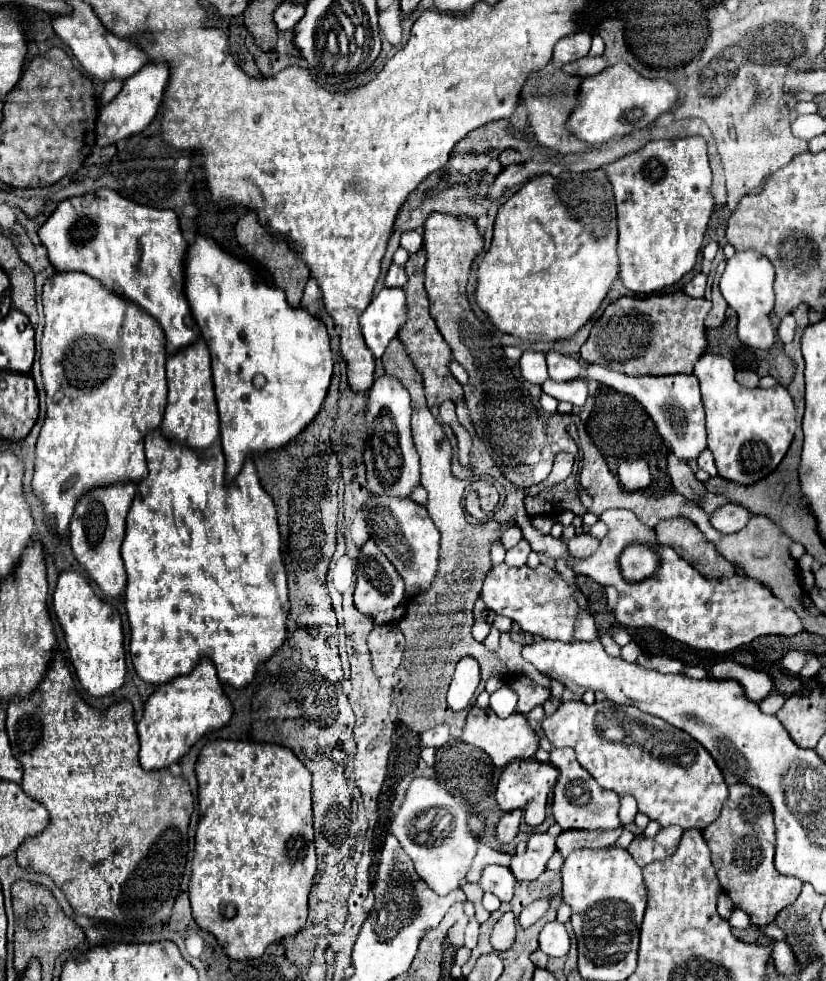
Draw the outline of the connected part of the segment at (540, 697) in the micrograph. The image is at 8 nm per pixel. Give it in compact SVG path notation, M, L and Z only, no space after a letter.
M514 677L510 681L510 687L512 691L518 695L518 705L516 705L516 711L518 713L528 713L532 711L536 705L542 705L548 697L550 697L550 691L546 691L544 687L536 685L534 681L530 681L528 677Z

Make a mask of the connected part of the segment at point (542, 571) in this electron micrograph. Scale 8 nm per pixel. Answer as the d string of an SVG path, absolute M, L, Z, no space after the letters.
M504 563L494 565L484 581L482 595L488 609L492 609L496 615L504 615L512 621L516 621L522 631L528 631L532 635L540 635L542 639L554 639L554 641L576 641L576 621L580 613L580 605L576 601L576 589L564 581L564 577L540 563L536 569L530 569L528 565L520 569L510 569Z

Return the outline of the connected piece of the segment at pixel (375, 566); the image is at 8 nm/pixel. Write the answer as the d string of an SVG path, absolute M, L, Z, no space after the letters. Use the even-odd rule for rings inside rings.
M368 539L366 545L360 549L358 565L356 565L356 579L358 579L358 583L356 583L356 591L354 591L354 605L360 613L364 613L368 617L378 615L380 611L402 607L408 601L408 593L406 593L402 577L398 575L394 565L388 561L388 557L378 549L374 539Z

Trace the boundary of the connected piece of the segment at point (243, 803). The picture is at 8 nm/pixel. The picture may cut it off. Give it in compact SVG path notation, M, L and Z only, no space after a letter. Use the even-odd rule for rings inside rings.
M218 739L208 743L198 761L196 761L196 775L198 775L198 803L200 803L200 817L198 829L196 829L196 847L194 847L194 859L192 859L192 877L190 877L190 901L192 901L192 915L196 925L202 931L208 931L216 937L218 945L226 951L230 959L258 959L264 955L266 947L272 943L278 943L286 937L298 935L302 927L306 925L308 917L308 893L312 887L312 879L316 873L316 853L314 853L314 829L312 829L312 801L310 801L310 771L300 763L298 757L286 747L278 745L262 745L262 743L250 743L250 741L226 741Z

